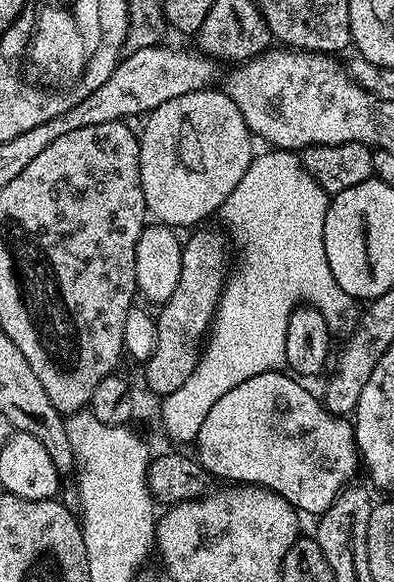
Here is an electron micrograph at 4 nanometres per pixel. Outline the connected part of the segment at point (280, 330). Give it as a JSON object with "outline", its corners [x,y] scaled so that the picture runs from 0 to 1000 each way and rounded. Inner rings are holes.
{"outline":[[[657,259],[637,275],[619,306],[599,318],[599,326],[579,333],[563,349],[558,373],[584,390],[581,411],[604,424],[604,455],[591,455],[563,490],[563,510],[553,514],[553,534],[543,538],[533,569],[525,576],[513,612],[497,636],[477,643],[477,656],[457,670],[419,682],[411,694],[411,729],[442,756],[477,765],[492,759],[508,742],[508,732],[528,713],[528,704],[579,670],[650,649],[650,643],[701,639],[726,632],[721,588],[731,574],[731,546],[759,526],[794,526],[822,540],[840,572],[886,574],[909,558],[914,541],[911,517],[886,509],[853,485],[843,457],[832,457],[832,436],[822,436],[822,375],[832,333],[782,299],[764,273],[744,259]]]}

